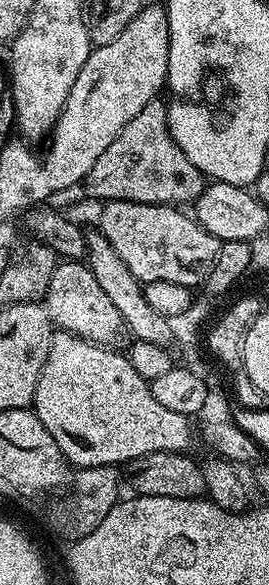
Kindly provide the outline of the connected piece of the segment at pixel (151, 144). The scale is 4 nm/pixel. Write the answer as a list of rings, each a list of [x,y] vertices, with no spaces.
[[[156,99],[145,103],[142,111],[125,126],[121,135],[117,135],[117,139],[113,139],[113,143],[109,143],[109,147],[105,147],[101,159],[97,159],[97,163],[93,163],[91,173],[85,182],[85,188],[87,188],[89,196],[103,197],[104,202],[140,201],[150,205],[187,207],[203,196],[205,178],[200,169],[193,167],[193,163],[189,163],[189,159],[185,159],[185,151],[181,151],[181,147],[177,147],[177,143],[169,131],[166,104],[162,100]]]

